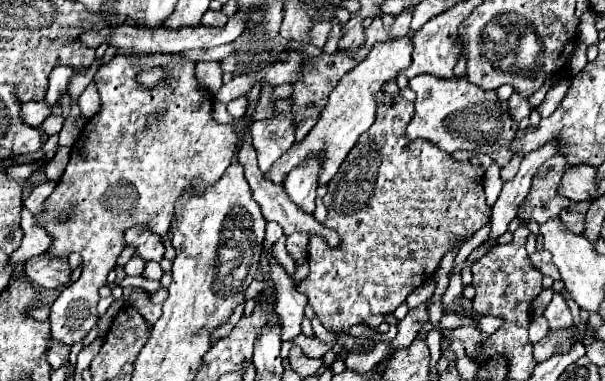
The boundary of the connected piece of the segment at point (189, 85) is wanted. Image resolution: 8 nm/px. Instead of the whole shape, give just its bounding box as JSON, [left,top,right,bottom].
[34,53,238,345]

